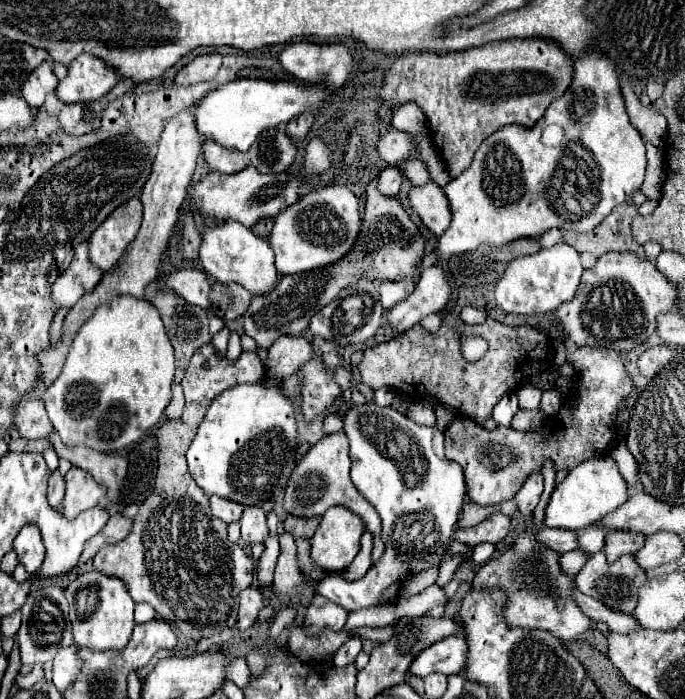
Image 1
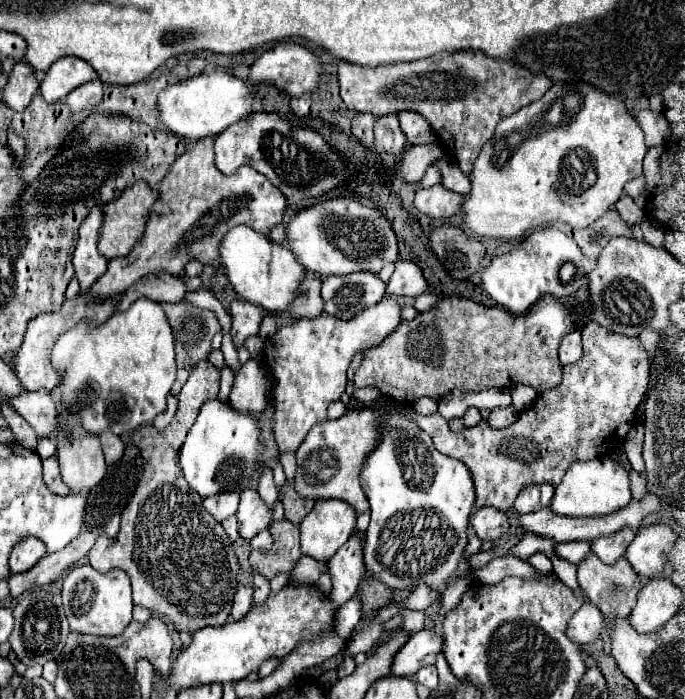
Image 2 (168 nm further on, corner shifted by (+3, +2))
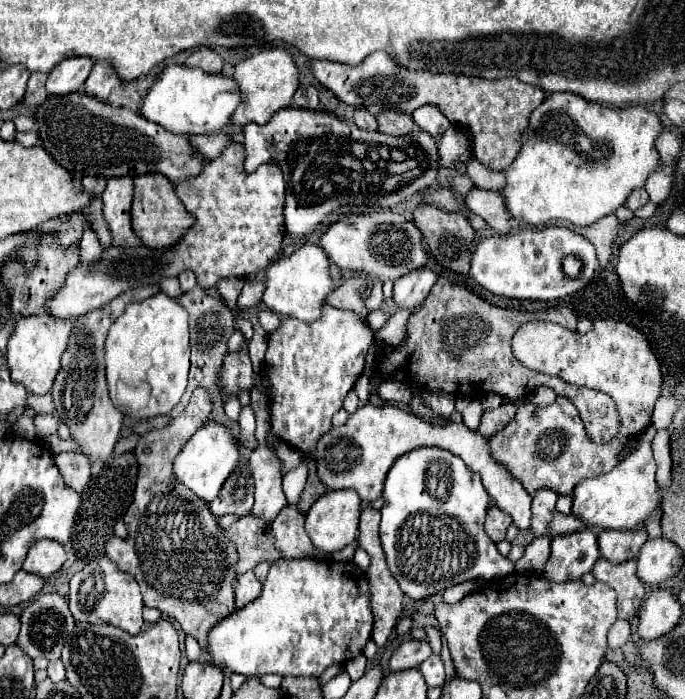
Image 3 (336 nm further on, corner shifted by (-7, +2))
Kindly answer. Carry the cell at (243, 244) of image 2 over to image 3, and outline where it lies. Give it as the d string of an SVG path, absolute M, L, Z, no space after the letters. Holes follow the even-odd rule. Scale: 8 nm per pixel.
M306 244L288 258L274 260L264 274L264 296L262 302L276 314L286 318L298 318L298 320L316 320L318 312L322 310L322 304L326 302L326 296L332 292L330 274L328 274L328 258L316 244Z

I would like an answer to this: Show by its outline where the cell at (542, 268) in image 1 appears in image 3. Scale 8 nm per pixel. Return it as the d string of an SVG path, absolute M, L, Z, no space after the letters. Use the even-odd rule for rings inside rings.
M546 226L538 230L522 230L510 236L488 236L478 240L472 252L470 276L488 292L518 300L558 300L584 288L596 270L594 246L576 232L564 226ZM576 256L584 262L580 278L568 278L562 270L562 260Z

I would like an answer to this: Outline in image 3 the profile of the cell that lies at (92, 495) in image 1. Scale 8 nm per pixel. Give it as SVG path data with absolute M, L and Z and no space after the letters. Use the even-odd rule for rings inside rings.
M158 284L146 286L144 290L136 288L124 292L122 296L116 296L106 308L88 312L86 316L80 316L74 322L74 340L70 340L70 348L66 350L66 356L62 356L62 372L58 372L56 376L52 394L60 420L70 428L72 440L80 446L82 454L90 458L90 462L106 464L112 458L122 428L122 414L118 412L118 408L112 406L104 378L104 340L108 328L124 312L124 306L128 302L140 302L148 296L154 296L156 292L160 292Z

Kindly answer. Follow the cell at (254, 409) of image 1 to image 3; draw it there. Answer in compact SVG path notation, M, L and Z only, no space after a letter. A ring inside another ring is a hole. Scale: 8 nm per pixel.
M206 422L182 448L182 452L174 460L174 474L176 478L186 484L192 492L196 492L202 500L212 502L226 478L236 470L240 464L240 448L238 438L232 434L230 428L218 422Z

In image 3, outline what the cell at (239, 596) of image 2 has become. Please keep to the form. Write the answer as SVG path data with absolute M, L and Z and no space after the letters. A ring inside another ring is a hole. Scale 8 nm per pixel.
M246 572L238 576L236 582L236 608L244 608L246 604L254 602L262 592L262 584L256 580L254 572Z

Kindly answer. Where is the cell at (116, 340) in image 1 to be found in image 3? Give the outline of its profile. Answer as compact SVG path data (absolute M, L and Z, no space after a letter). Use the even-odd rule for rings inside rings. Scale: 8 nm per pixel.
M160 292L160 294L156 294L156 296L152 296L152 298L146 298L144 302L134 302L134 304L128 304L126 306L126 312L114 322L110 326L110 332L108 332L108 338L106 338L106 344L104 344L104 348L106 348L106 380L108 380L108 392L110 392L110 400L112 400L112 404L122 412L122 414L126 414L126 416L130 416L132 420L146 420L146 418L152 418L152 416L166 416L166 414L170 414L170 410L180 402L180 398L182 398L182 394L184 394L184 390L186 390L186 380L188 380L188 370L190 370L190 340L188 340L188 312L174 300L174 298L168 298L164 292ZM118 382L126 382L126 384L140 384L140 382L146 382L148 386L150 386L150 398L148 398L148 402L144 404L144 402L140 402L138 400L138 394L134 396L130 396L130 394L124 394L124 396L128 396L128 400L130 400L130 404L126 404L126 398L118 398L118 390L116 390L116 386L118 386Z

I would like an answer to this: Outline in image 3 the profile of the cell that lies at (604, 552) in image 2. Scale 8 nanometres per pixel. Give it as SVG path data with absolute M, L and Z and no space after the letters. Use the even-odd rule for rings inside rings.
M646 528L634 530L602 530L598 534L598 548L602 558L618 564L638 556L640 546L646 542Z

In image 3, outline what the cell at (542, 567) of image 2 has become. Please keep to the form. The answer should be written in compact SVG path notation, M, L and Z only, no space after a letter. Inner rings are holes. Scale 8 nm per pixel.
M550 536L534 538L532 544L526 546L522 560L516 562L516 570L526 572L526 574L540 574L548 562L548 558L550 558L550 547Z

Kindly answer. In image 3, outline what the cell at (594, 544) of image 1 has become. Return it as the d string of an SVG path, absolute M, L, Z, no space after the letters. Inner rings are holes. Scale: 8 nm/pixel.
M592 530L574 532L570 536L552 538L552 554L544 568L544 576L552 580L578 580L590 572L600 558L596 534Z

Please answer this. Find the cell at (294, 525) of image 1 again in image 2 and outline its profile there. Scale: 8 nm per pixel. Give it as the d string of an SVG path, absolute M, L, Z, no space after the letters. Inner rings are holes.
M284 484L280 492L282 492L282 498L284 498L284 514L286 514L286 520L290 520L294 524L300 524L302 518L312 508L312 500L300 498L300 494L294 490L294 484Z

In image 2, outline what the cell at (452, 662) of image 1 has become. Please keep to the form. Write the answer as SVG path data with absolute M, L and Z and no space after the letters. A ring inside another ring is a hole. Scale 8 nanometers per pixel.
M424 628L416 634L412 634L408 638L408 642L400 648L400 652L396 652L390 672L392 672L392 676L412 678L418 672L422 658L428 654L434 656L440 650L442 650L442 638L434 630Z

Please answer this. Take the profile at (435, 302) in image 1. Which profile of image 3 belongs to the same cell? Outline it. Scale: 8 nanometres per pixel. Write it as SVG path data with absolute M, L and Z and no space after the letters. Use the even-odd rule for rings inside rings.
M326 304L320 318L314 322L284 318L280 328L268 336L268 350L264 360L264 374L270 382L270 424L274 434L294 450L310 454L316 448L318 438L332 428L332 416L344 406L344 398L362 374L364 356L374 342L376 330L368 324L366 318L360 318L352 310L338 310Z

